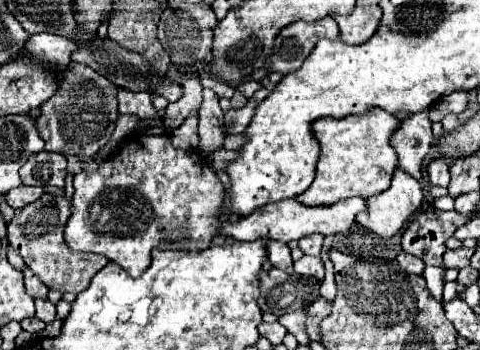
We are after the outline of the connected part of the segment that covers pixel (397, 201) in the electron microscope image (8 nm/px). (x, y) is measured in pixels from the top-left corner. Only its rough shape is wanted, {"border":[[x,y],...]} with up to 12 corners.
{"border":[[397,170],[357,222],[393,238],[419,210],[421,184]]}

